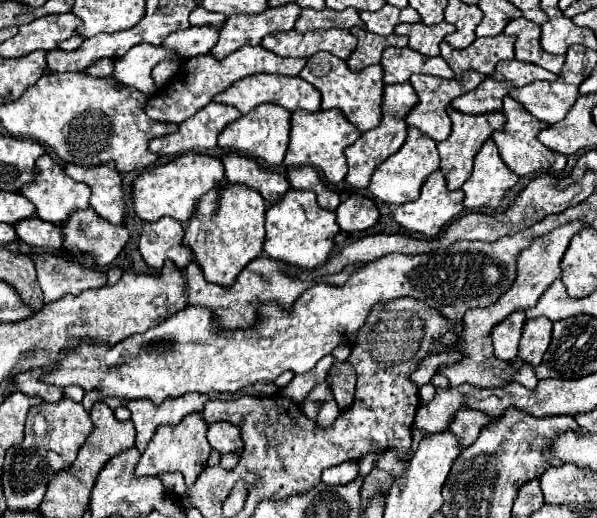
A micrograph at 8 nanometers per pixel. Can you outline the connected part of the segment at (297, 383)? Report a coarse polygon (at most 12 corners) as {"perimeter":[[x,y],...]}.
{"perimeter":[[335,358],[323,360],[311,372],[295,374],[283,396],[301,404],[311,388],[325,380]]}

